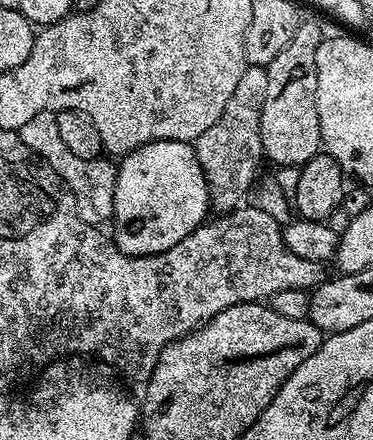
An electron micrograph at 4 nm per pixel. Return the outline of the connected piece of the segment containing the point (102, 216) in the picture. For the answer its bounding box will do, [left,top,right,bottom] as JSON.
[18,112,117,226]

